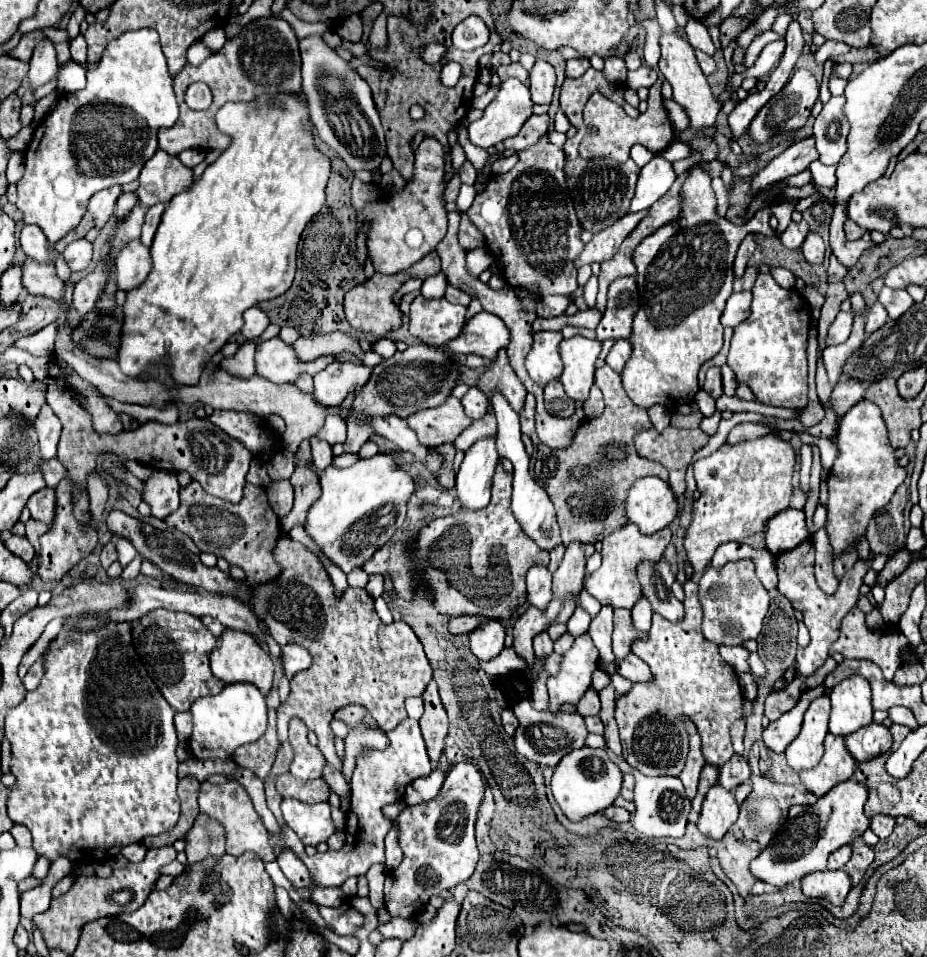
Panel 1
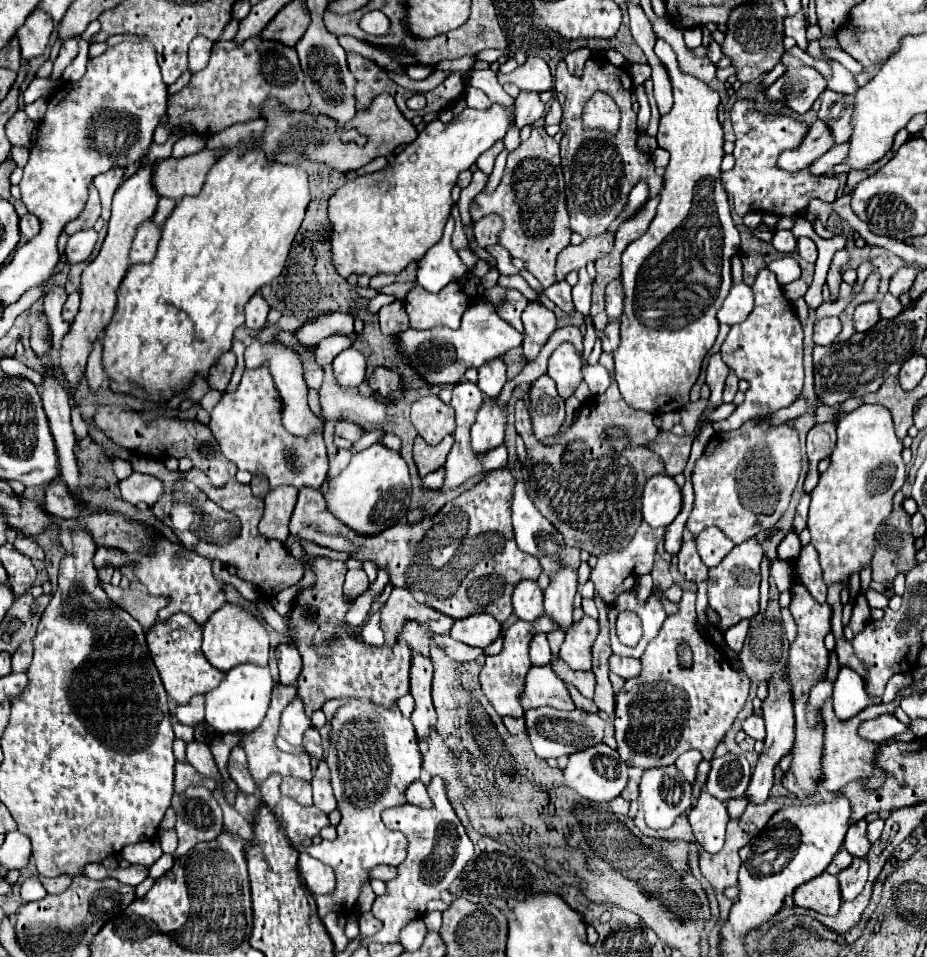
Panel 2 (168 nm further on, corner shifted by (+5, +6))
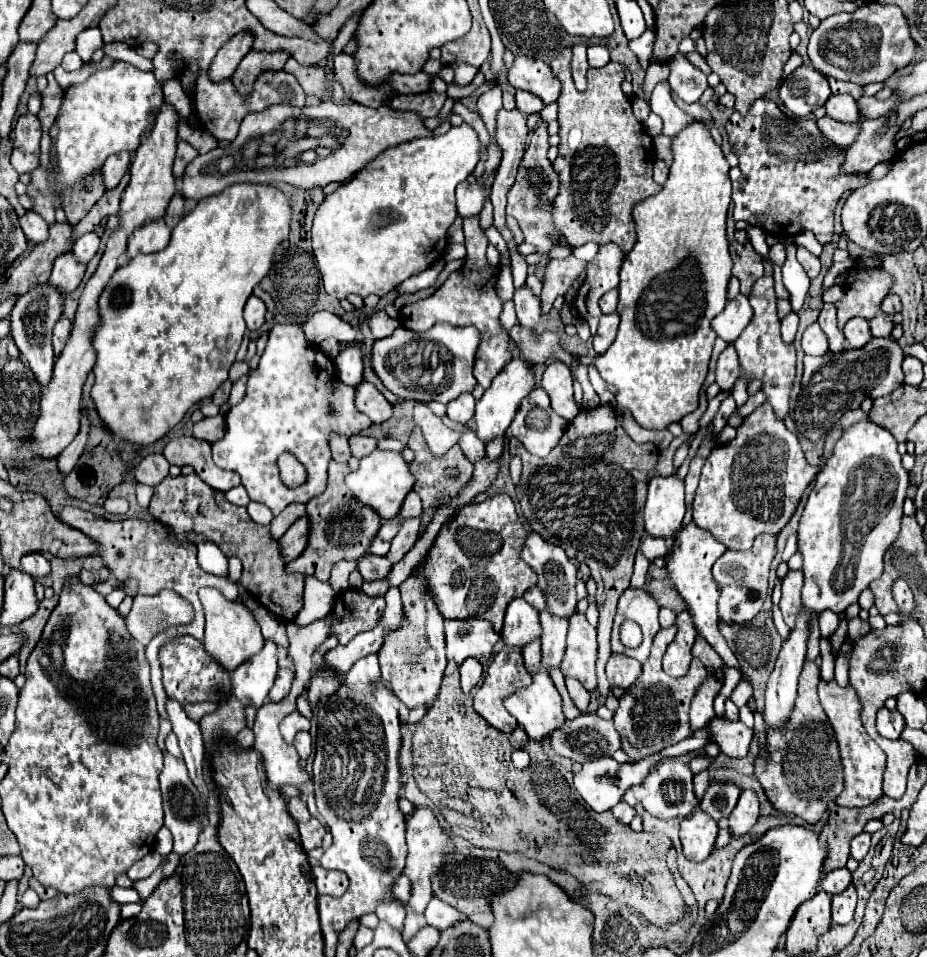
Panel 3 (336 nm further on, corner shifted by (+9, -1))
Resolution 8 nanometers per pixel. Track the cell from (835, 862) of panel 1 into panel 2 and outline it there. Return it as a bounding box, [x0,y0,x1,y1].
[827,848,853,876]

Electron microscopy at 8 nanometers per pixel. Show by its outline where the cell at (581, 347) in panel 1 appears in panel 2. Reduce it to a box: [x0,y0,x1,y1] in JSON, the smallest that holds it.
[547,342,583,400]

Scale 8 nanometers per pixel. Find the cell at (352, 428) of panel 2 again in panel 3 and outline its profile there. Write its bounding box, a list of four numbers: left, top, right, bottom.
[349,435,377,459]

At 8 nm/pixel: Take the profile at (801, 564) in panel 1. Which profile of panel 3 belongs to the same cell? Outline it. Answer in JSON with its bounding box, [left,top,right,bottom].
[755,663,843,825]

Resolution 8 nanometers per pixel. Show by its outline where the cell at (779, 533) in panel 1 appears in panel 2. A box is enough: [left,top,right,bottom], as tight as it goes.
[777,530,801,560]

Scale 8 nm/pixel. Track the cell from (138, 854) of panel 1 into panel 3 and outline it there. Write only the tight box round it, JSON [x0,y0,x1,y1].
[127,851,163,881]

